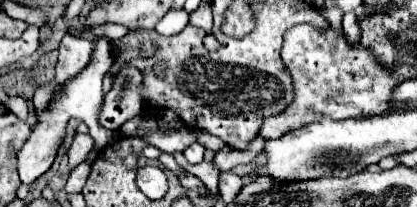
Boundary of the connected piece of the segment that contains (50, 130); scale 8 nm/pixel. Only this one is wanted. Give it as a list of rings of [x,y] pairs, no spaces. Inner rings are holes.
[[[102,37],[94,47],[92,63],[82,73],[78,73],[76,77],[72,77],[70,81],[66,81],[62,85],[62,91],[60,91],[58,99],[50,101],[48,109],[38,117],[38,125],[32,129],[32,135],[28,137],[24,147],[18,151],[18,173],[20,173],[22,183],[32,183],[34,179],[38,179],[42,173],[46,173],[50,169],[50,165],[52,165],[52,161],[56,157],[56,149],[58,149],[58,145],[60,145],[60,141],[64,137],[64,129],[66,129],[66,123],[68,123],[70,117],[78,117],[88,125],[90,135],[96,141],[96,145],[94,145],[96,151],[104,149],[118,135],[116,131],[110,131],[110,129],[98,125],[98,113],[100,113],[100,107],[102,107],[102,101],[104,101],[102,77],[110,69],[112,63],[114,63],[114,47],[106,37]]]

